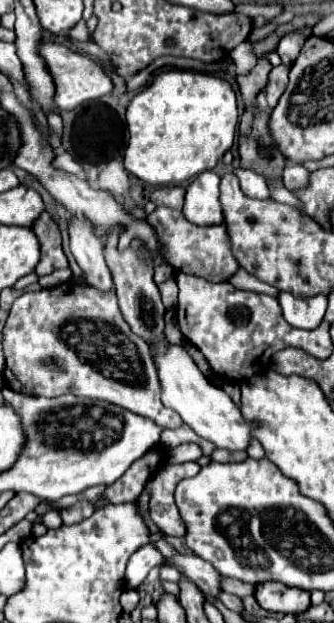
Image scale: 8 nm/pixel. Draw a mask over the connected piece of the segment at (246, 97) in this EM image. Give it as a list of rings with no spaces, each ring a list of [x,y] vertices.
[[[259,59],[259,63],[255,65],[255,69],[247,75],[247,77],[237,77],[237,83],[239,83],[239,91],[243,95],[243,101],[245,105],[251,103],[251,99],[265,87],[267,83],[267,75],[269,71],[273,69],[273,65],[265,59]]]

